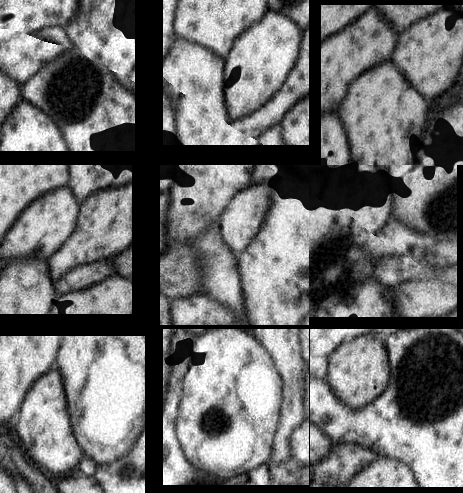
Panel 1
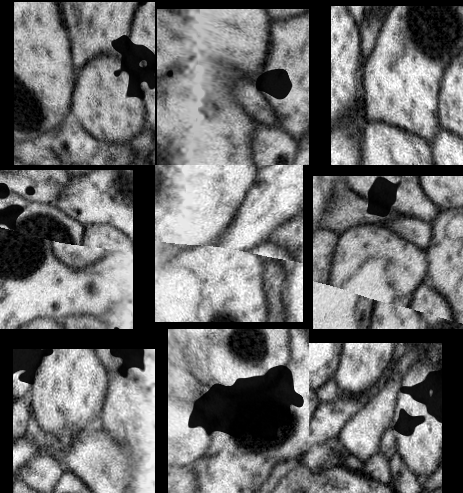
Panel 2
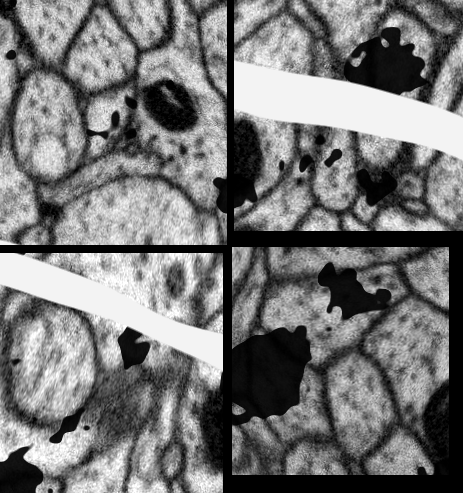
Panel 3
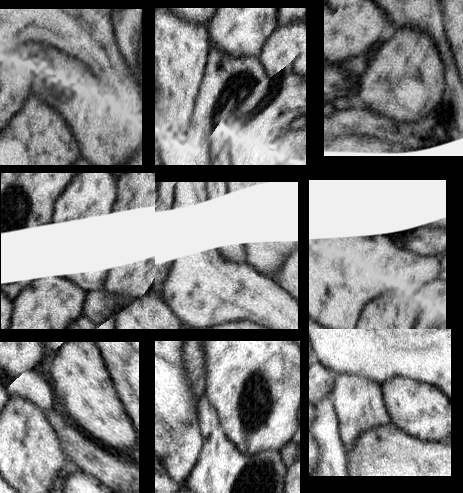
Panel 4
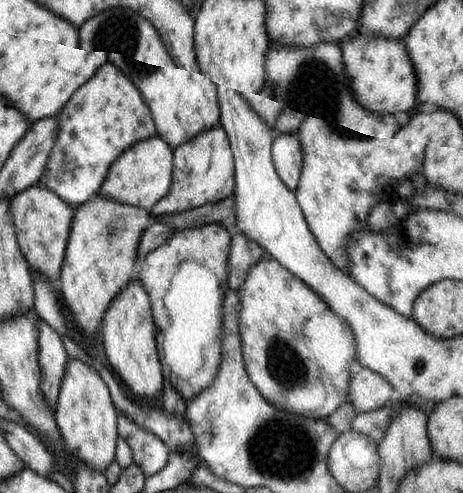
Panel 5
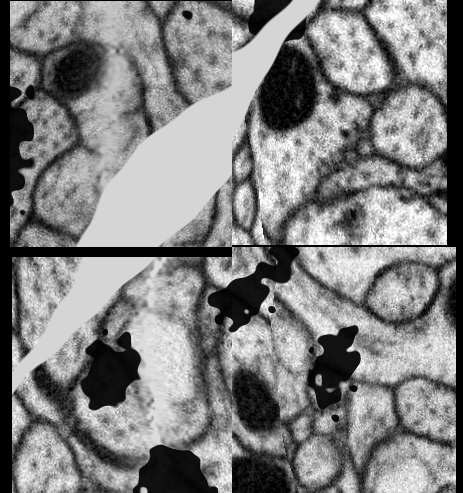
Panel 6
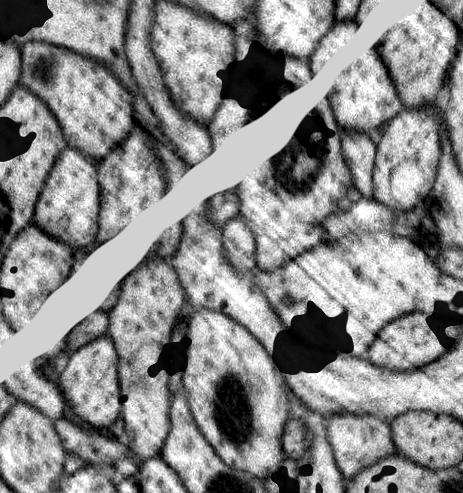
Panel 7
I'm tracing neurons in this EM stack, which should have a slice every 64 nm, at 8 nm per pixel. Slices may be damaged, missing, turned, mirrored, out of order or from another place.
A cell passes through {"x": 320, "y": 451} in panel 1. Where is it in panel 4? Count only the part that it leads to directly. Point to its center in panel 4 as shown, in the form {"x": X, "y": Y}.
{"x": 315, "y": 383}

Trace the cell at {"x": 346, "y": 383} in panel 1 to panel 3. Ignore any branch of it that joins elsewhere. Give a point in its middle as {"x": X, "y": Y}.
{"x": 50, "y": 354}

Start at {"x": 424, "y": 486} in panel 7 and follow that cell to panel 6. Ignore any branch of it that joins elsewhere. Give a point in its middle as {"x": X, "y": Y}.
{"x": 401, "y": 475}

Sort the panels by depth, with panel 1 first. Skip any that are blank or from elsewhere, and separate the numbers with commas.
1, 2, 5, 6, 4, 7, 3

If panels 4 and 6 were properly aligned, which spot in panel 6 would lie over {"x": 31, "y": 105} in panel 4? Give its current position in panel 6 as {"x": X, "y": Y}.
{"x": 41, "y": 92}

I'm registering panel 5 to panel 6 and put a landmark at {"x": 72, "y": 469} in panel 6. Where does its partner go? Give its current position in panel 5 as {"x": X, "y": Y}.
{"x": 107, "y": 404}

